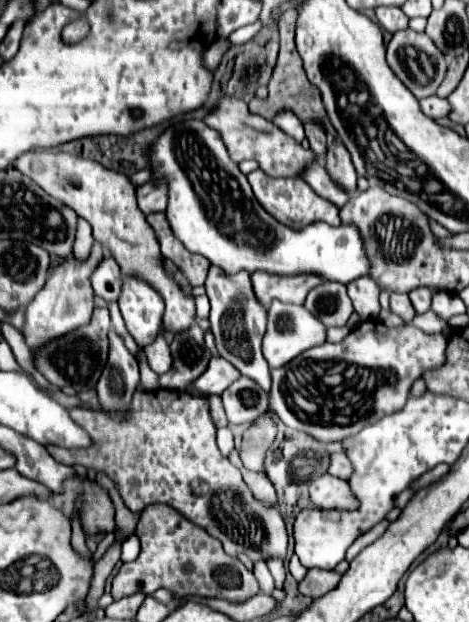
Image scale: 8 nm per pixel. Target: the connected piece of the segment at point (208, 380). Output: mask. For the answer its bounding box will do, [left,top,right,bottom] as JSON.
[186,358,240,396]

